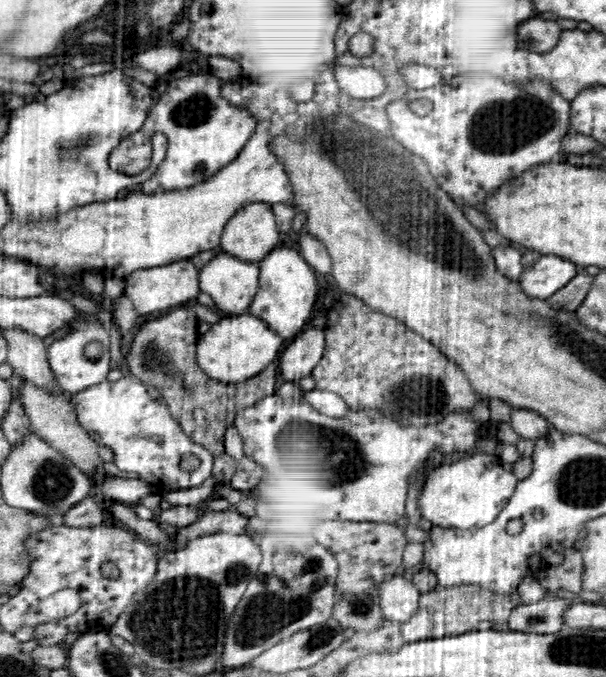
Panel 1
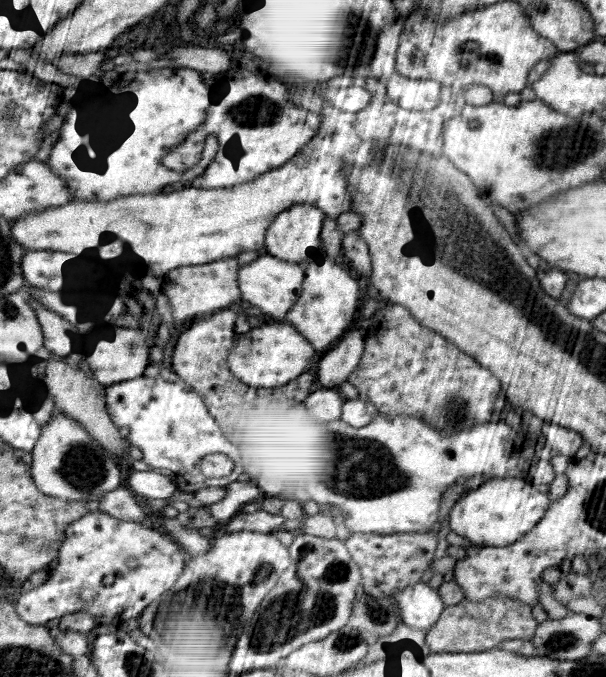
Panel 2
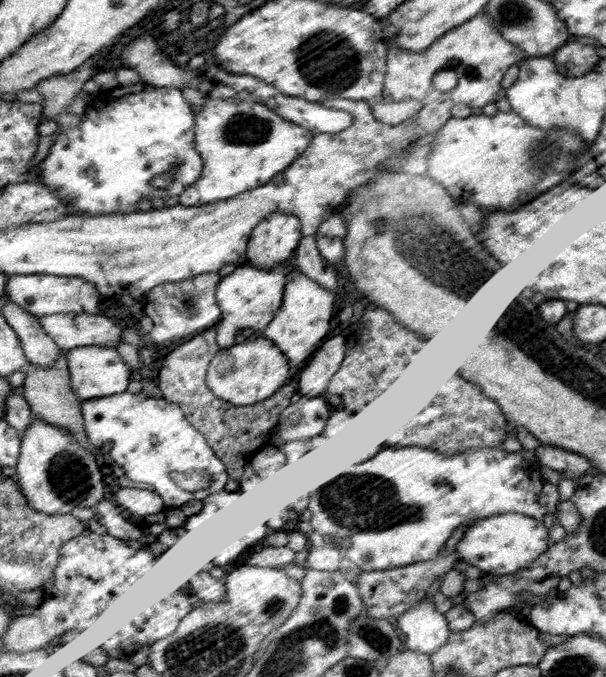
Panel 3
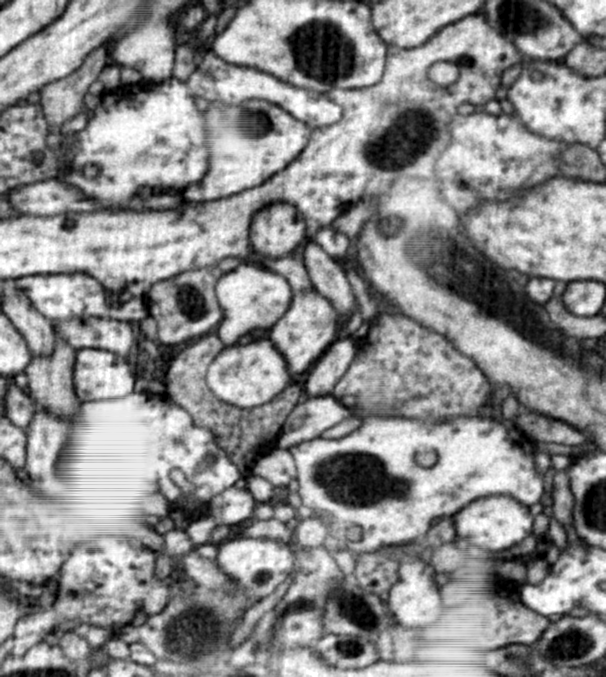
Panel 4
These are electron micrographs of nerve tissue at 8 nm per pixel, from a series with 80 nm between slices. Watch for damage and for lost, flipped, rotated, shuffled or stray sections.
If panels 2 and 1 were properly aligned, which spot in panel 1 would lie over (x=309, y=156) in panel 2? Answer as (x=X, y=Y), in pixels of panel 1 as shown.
(x=259, y=150)

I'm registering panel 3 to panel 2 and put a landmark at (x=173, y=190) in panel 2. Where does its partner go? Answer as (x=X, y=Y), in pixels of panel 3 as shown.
(x=155, y=209)

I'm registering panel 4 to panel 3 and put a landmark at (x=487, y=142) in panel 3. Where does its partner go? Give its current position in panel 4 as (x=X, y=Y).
(x=490, y=140)

